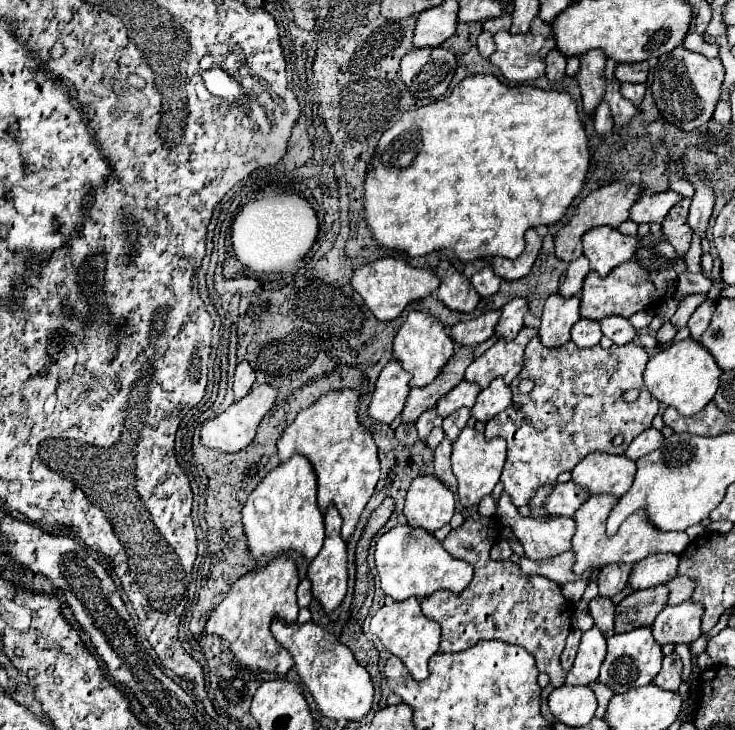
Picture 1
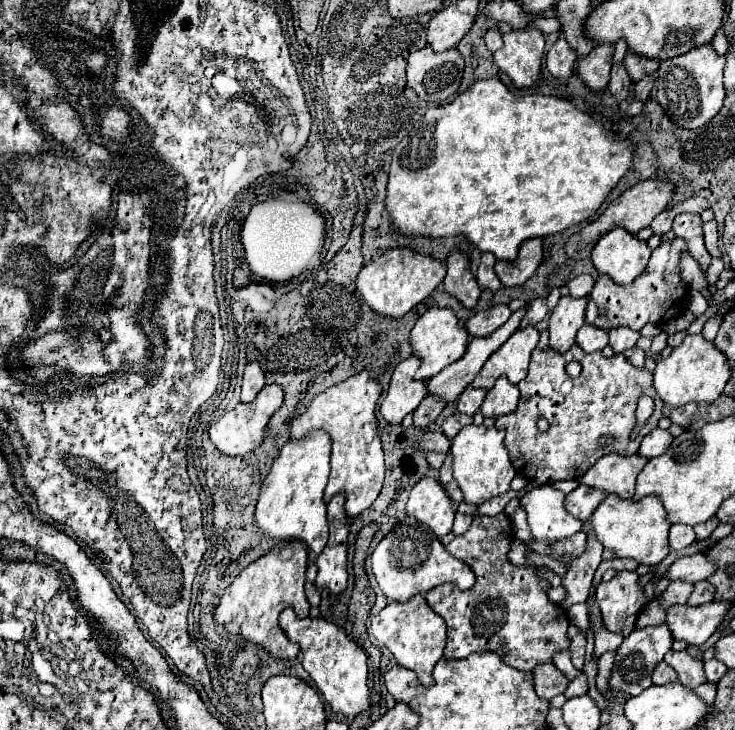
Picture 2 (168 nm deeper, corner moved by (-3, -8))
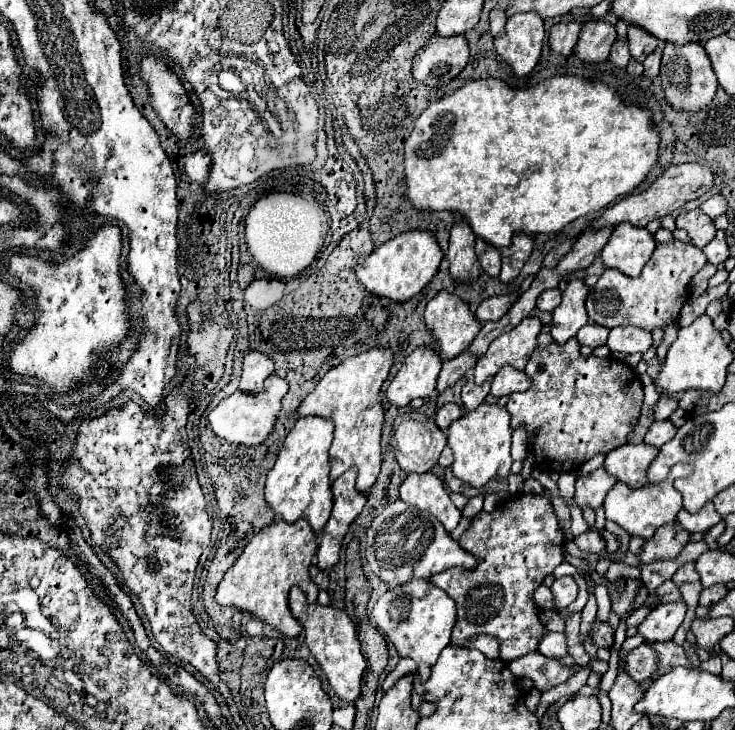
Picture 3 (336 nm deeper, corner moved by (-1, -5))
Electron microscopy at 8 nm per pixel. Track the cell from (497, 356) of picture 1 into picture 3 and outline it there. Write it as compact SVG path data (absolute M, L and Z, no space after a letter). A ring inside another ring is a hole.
M523 318L519 326L515 326L511 332L501 334L495 342L491 342L487 354L481 360L477 360L475 382L483 384L487 378L495 376L499 368L505 364L523 370L537 346L539 330L541 322L537 318Z

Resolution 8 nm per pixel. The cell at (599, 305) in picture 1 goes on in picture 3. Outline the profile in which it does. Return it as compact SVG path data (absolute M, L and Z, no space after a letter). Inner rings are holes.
M671 240L665 244L657 244L651 260L643 268L639 278L629 278L621 274L619 270L605 270L595 284L595 288L589 290L587 296L587 314L589 320L605 326L639 326L639 328L665 328L667 324L675 324L679 318L681 306L689 298L689 280L691 276L701 270L707 264L703 250L689 242Z

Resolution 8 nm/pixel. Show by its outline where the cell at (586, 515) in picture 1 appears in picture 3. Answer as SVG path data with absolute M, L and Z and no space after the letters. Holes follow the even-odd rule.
M667 478L659 484L647 484L641 488L629 488L623 482L617 482L609 490L609 494L603 502L603 510L605 510L607 520L617 522L631 536L649 540L649 538L653 538L657 528L675 522L677 512L681 510L681 494L673 488L673 478Z

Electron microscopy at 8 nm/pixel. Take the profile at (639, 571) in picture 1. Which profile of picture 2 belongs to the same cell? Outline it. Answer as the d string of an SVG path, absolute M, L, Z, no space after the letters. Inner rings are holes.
M695 553L695 555L687 555L677 559L669 571L667 571L667 579L677 581L689 581L689 583L697 583L703 579L709 579L711 573L715 573L717 565L713 561L707 561L707 557L703 553Z

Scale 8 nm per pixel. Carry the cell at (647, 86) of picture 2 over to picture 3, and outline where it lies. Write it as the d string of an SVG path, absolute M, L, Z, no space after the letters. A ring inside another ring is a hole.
M659 44L659 46L657 46L657 50L645 58L645 62L643 62L643 66L645 66L645 70L643 70L643 76L647 76L647 78L655 78L655 76L659 74L661 52L663 52L663 44Z

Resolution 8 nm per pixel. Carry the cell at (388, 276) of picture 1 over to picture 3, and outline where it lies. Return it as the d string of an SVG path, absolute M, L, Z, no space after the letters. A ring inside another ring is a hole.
M413 230L391 238L383 246L375 248L357 268L357 278L365 286L367 292L389 298L393 302L407 302L415 294L419 294L427 282L437 274L439 264L443 260L443 252L431 232Z

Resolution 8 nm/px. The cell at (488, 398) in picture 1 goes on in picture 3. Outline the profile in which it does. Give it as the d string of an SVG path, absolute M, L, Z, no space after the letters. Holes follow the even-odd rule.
M503 366L491 382L491 396L495 396L495 398L509 396L513 392L523 392L529 386L531 386L531 380L525 376L525 372L515 370L511 366Z

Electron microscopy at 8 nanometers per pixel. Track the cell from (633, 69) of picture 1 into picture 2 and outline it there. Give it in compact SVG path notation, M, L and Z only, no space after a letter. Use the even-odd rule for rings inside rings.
M627 51L627 55L625 55L625 65L627 65L627 71L633 77L633 81L639 81L639 77L643 77L643 73L655 73L659 69L657 59L649 59L649 57L631 53L631 51Z

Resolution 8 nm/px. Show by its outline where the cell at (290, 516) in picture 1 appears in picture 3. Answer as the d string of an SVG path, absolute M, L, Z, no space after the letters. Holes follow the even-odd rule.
M307 416L297 420L293 430L287 434L275 466L267 474L265 500L279 520L297 522L299 518L309 520L315 534L319 534L331 514L333 494L329 484L329 446L333 440L333 424L319 416Z

